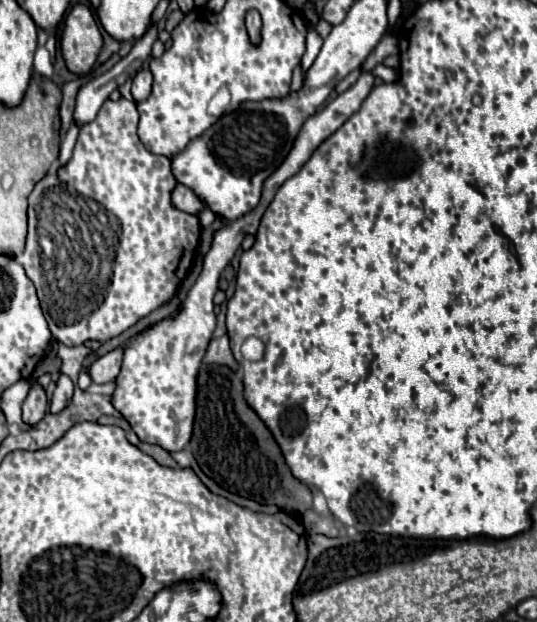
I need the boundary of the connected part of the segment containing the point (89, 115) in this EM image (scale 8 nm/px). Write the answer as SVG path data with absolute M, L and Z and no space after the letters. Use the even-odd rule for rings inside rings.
M150 28L140 40L134 42L132 52L124 56L114 68L100 74L98 78L92 78L86 86L82 86L82 90L78 92L78 102L76 102L76 112L74 112L74 120L78 122L78 126L92 122L100 106L104 104L104 100L112 94L112 90L122 86L134 72L142 68L142 64L150 56L152 42L156 38L158 38L156 28Z

